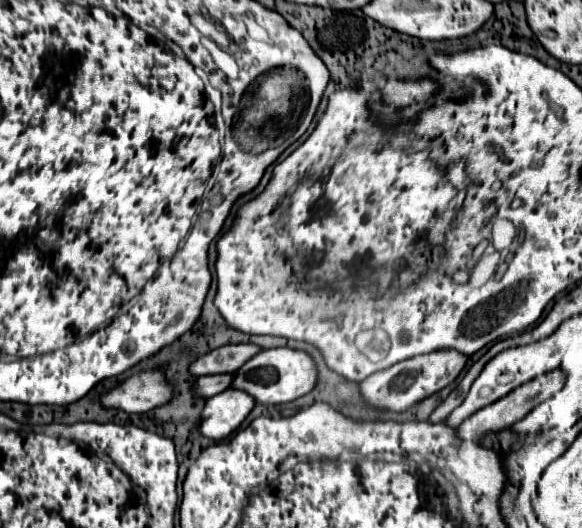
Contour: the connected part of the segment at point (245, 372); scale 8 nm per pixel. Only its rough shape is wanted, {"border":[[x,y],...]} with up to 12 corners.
{"border":[[264,349],[236,371],[234,389],[288,403],[314,389],[306,351]]}

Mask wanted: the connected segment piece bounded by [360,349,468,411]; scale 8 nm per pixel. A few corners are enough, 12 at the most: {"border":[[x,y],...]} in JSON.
{"border":[[466,355],[410,357],[360,383],[374,407],[406,411],[460,375]]}

